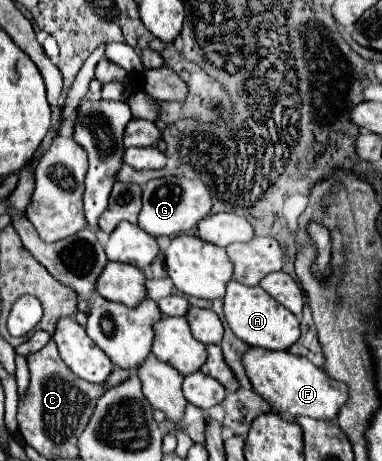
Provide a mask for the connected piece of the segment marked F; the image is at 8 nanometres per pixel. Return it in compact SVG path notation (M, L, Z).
M248 348L242 354L242 366L256 394L260 394L276 412L288 412L292 418L310 416L318 420L336 420L340 406L348 398L348 390L342 382L326 376L322 368L316 368L304 356L294 356L290 352Z

